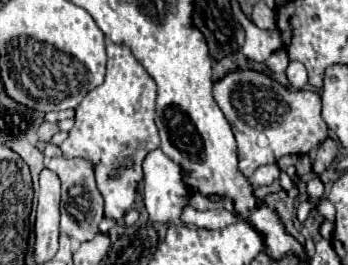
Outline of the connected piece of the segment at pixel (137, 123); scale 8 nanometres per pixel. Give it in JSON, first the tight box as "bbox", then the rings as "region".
{"bbox":[59,41,159,221],"region":[[[107,41],[105,81],[89,91],[75,109],[75,125],[59,145],[65,159],[83,157],[91,161],[97,187],[105,199],[105,217],[119,221],[133,205],[137,185],[143,179],[143,159],[159,147],[155,125],[157,85],[127,45]]]}

